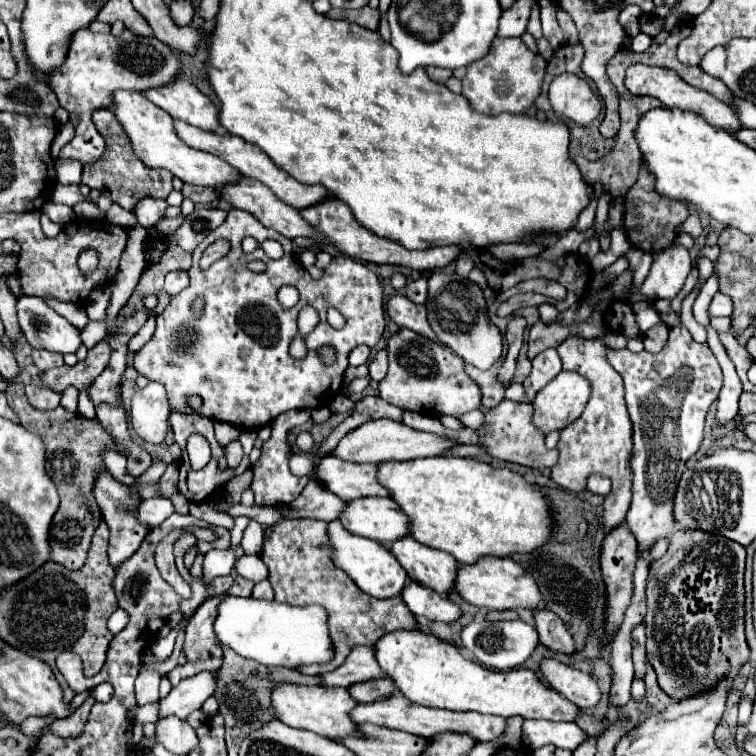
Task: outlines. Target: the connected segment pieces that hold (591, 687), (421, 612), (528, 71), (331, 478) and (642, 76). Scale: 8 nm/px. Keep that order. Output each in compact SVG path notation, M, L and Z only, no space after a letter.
M555 658L541 660L539 672L553 690L557 690L583 710L595 706L601 698L599 688L589 674L575 670L563 662L557 662Z
M409 582L401 592L401 598L415 616L425 616L429 620L455 622L463 614L459 604L451 602L447 596L441 596L439 592L419 582Z
M495 38L489 52L467 66L463 78L463 96L469 100L471 108L481 114L525 114L525 110L541 94L541 84L545 76L547 62L533 54L521 38Z
M327 454L319 460L315 476L321 486L345 502L361 496L389 496L389 492L377 482L375 470L377 464L345 462L333 454Z
M631 64L627 74L625 74L625 86L631 94L637 96L655 96L657 100L661 100L661 104L665 108L679 108L679 110L691 110L699 116L703 116L709 124L723 128L727 132L735 132L741 128L741 124L737 122L737 116L733 116L733 112L729 110L729 106L725 106L721 100L717 100L715 96L711 96L709 92L703 92L699 88L689 86L683 78L679 78L673 70L669 68L651 68L645 64Z

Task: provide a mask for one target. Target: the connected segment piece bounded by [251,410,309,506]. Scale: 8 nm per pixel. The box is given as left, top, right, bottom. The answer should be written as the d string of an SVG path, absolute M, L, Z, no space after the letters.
M293 410L293 412L285 412L285 414L279 414L273 422L273 430L271 430L271 438L263 444L263 454L261 458L257 460L257 464L253 466L253 482L251 482L251 490L255 492L255 504L259 506L281 506L281 504L289 504L293 502L301 492L303 488L307 486L309 482L309 476L295 476L291 474L289 470L289 446L287 446L287 432L293 428L293 426L299 426L305 422L305 412L303 410Z

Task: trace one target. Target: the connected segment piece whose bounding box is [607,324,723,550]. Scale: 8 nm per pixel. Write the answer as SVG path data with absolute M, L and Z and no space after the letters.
M683 324L671 328L667 346L657 354L651 354L647 350L635 354L627 348L615 350L615 348L607 346L607 360L623 378L627 410L629 410L631 422L633 422L633 454L631 454L633 502L631 502L625 522L629 524L631 532L637 536L639 546L643 546L643 550L647 550L653 542L657 542L657 538L667 536L675 526L673 512L671 512L673 494L675 494L677 482L685 470L685 462L697 452L697 448L703 440L705 414L707 414L711 402L717 400L717 396L723 388L723 372L721 372L717 358L711 352L711 348L707 344L695 342Z

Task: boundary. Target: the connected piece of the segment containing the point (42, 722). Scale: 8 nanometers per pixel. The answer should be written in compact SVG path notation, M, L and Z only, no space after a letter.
M31 716L31 718L25 718L25 722L21 722L21 732L25 736L33 736L33 734L39 734L43 726L51 724L55 720L55 716Z

